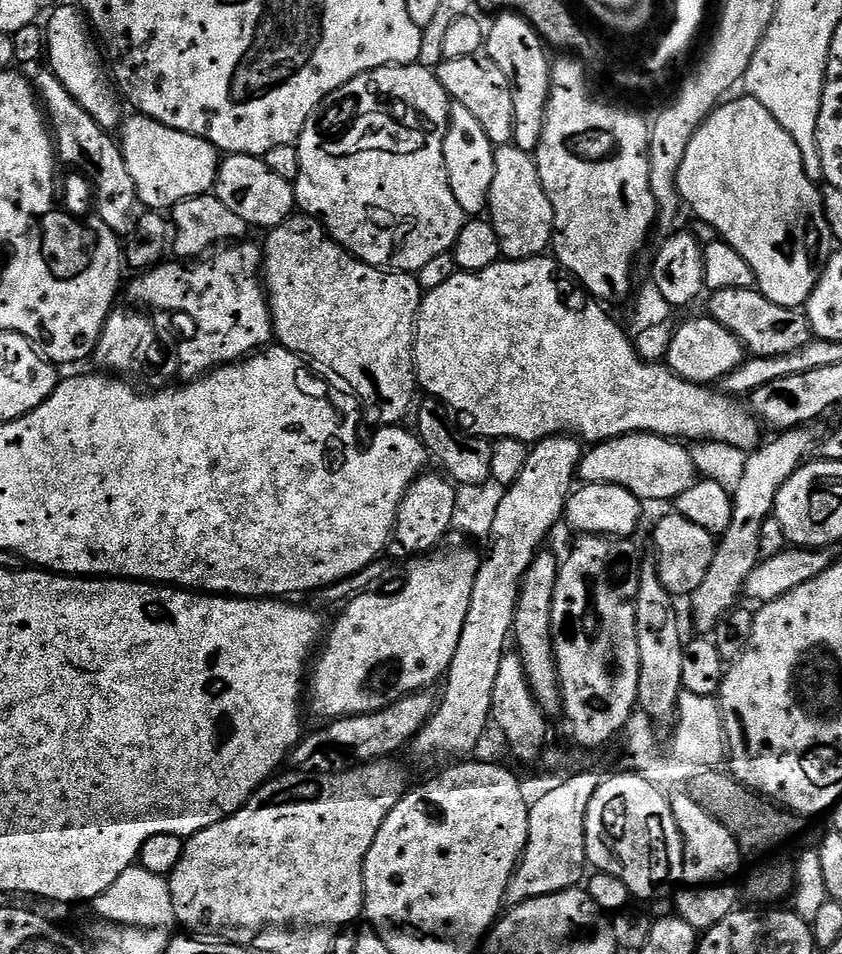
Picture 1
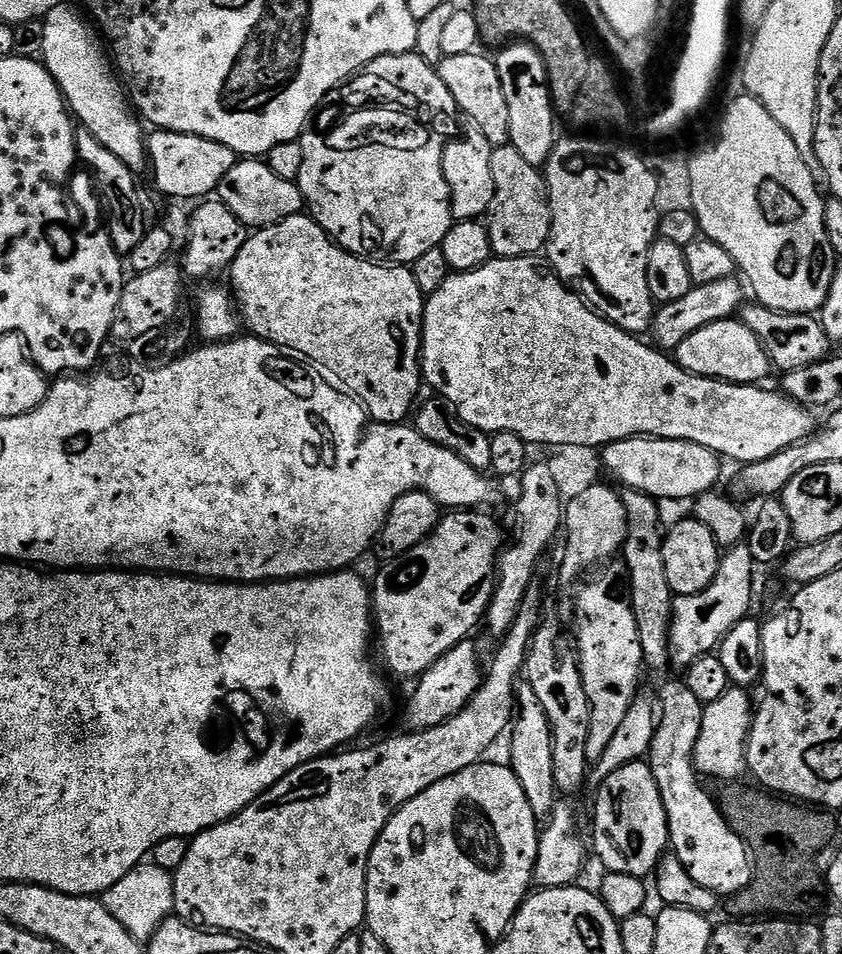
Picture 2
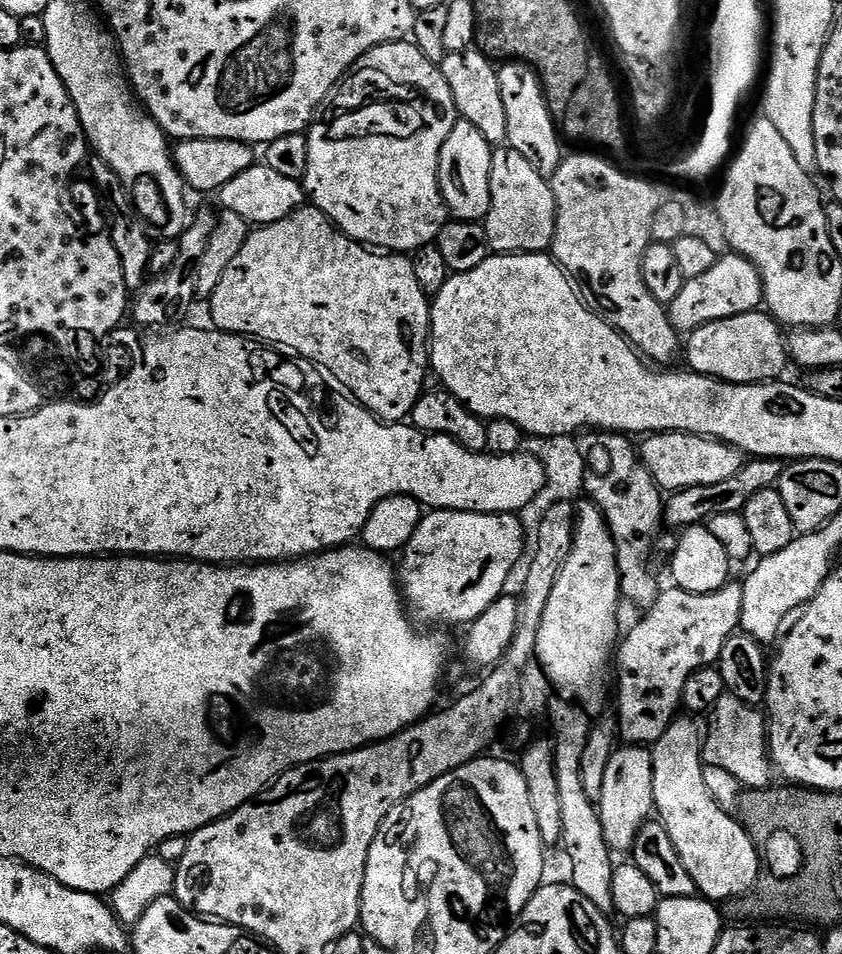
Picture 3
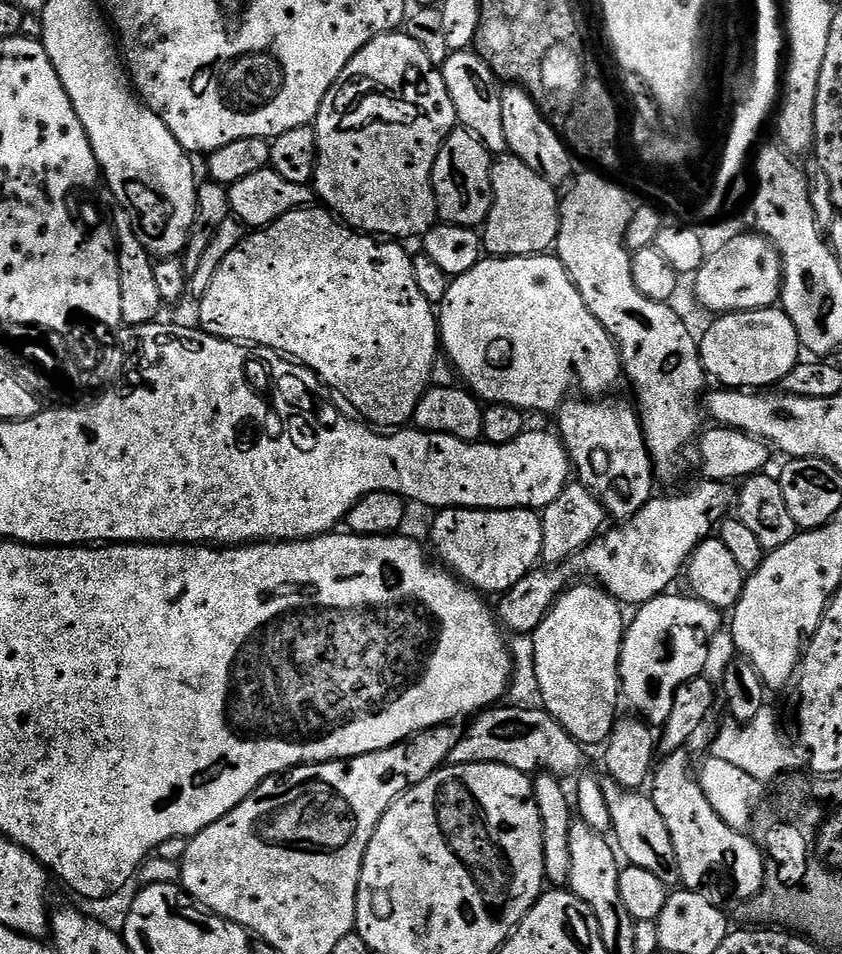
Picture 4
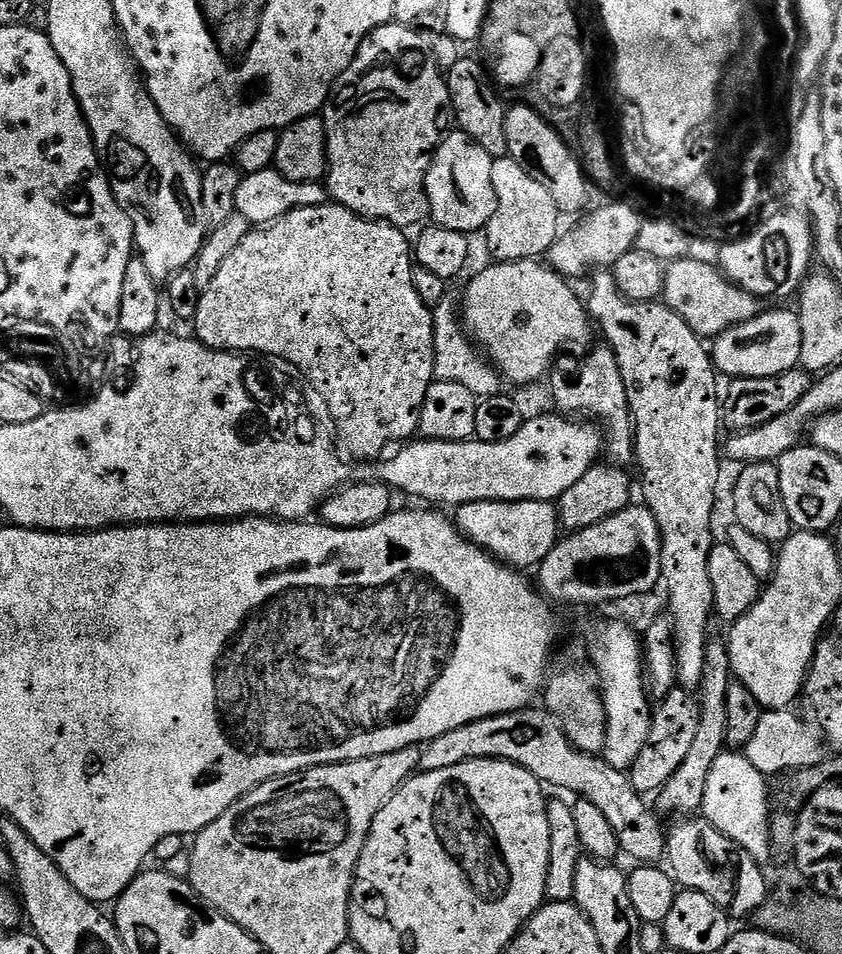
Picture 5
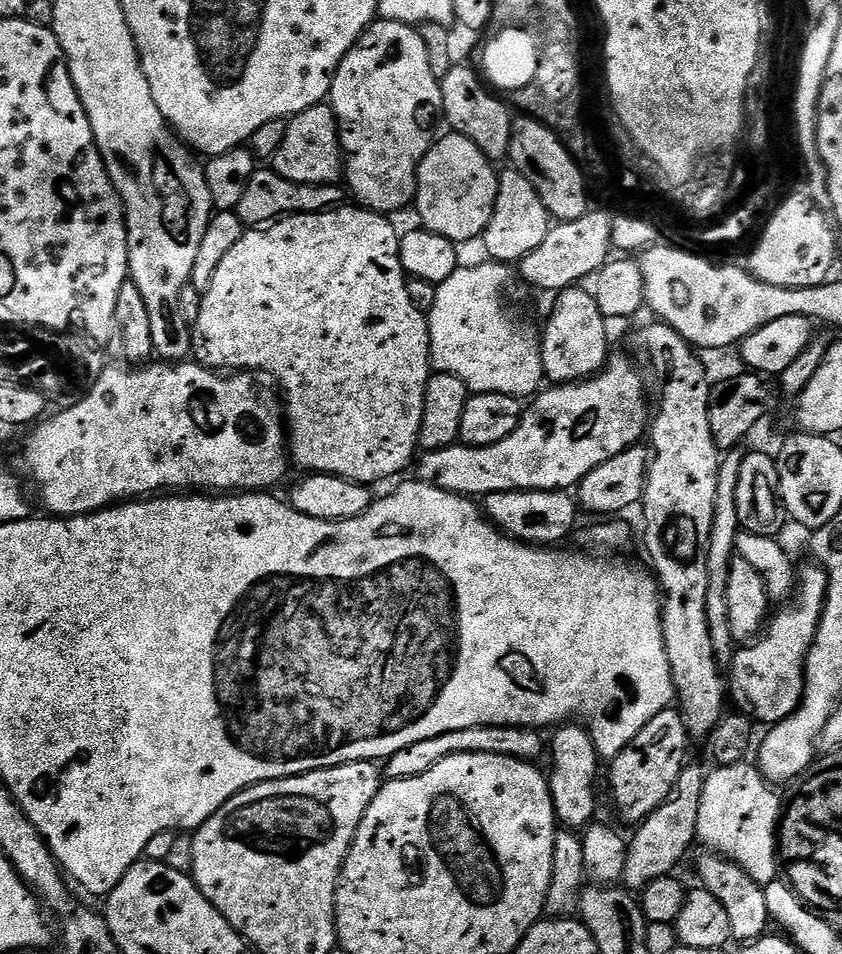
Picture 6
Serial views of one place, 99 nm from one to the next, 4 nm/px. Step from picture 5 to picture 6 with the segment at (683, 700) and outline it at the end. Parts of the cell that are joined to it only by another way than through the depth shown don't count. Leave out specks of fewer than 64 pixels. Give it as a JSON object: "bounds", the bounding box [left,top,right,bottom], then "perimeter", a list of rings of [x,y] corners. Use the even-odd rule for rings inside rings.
{"bounds":[608,707,690,826],"perimeter":[[[671,707],[652,719],[610,761],[612,773],[608,780],[612,783],[612,800],[626,823],[639,826],[647,816],[654,814],[654,810],[658,810],[658,806],[662,806],[662,802],[666,802],[674,790],[674,782],[678,782],[678,774],[689,759],[688,744],[690,745],[690,737],[684,719],[675,707]]]}

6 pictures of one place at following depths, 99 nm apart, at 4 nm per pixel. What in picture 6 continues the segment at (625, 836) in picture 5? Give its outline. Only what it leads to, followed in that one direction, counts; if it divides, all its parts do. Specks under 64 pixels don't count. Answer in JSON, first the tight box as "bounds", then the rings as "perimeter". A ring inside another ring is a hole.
{"bounds":[382,726,541,780],"perimeter":[[[470,726],[466,730],[454,730],[450,734],[438,734],[438,738],[426,738],[426,742],[414,742],[414,746],[406,746],[406,750],[398,750],[398,754],[389,756],[383,765],[382,772],[388,780],[405,780],[418,774],[426,774],[442,758],[450,758],[454,754],[502,754],[512,756],[516,760],[535,761],[540,752],[541,733],[534,728],[515,728],[514,726]]]}

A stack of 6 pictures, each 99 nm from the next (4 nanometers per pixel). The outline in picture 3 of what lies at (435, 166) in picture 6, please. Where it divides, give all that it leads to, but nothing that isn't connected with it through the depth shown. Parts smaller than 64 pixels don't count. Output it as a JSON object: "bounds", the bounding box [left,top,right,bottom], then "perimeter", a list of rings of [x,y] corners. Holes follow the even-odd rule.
{"bounds":[440,119,493,221],"perimeter":[[[457,119],[450,138],[440,151],[440,189],[444,195],[444,205],[457,220],[483,221],[490,210],[490,162],[493,145],[482,138],[482,134],[470,122]]]}

